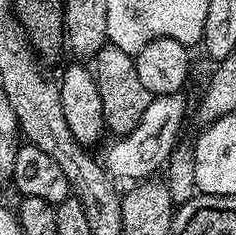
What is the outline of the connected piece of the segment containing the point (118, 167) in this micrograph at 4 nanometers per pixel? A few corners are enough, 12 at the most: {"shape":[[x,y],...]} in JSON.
{"shape":[[184,92],[154,96],[105,149],[110,177],[152,178],[185,125]]}

